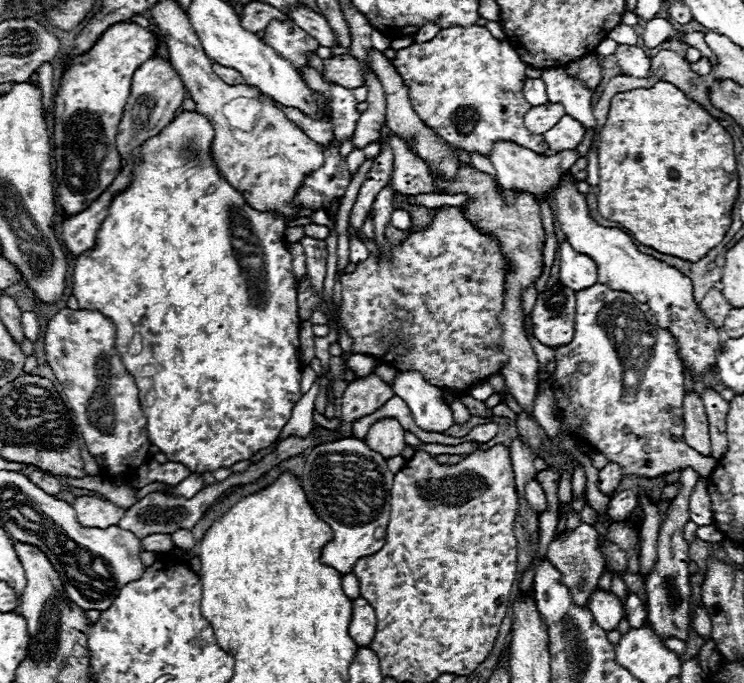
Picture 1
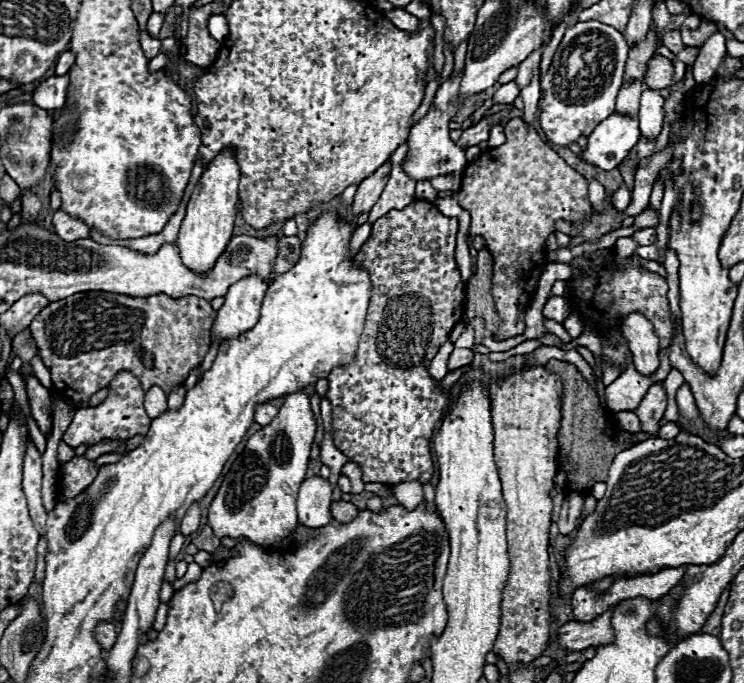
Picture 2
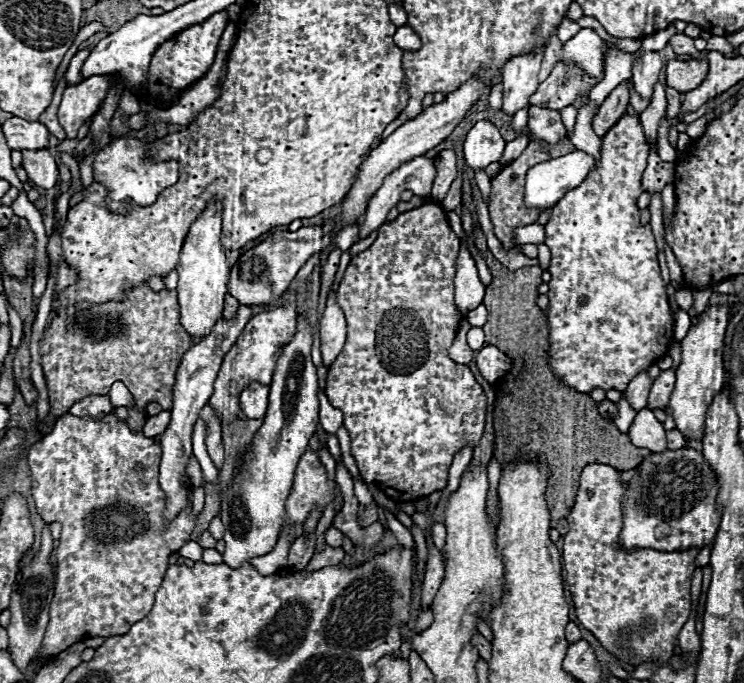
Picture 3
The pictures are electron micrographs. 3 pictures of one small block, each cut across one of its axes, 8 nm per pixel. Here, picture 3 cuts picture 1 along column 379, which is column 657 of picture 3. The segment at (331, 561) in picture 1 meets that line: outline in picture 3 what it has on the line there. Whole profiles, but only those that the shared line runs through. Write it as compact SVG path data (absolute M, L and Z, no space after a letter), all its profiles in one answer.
M680 448L680 450L664 450L662 454L648 454L638 464L638 474L632 476L628 488L622 498L622 530L618 536L620 548L626 552L634 552L638 548L652 548L662 552L682 552L692 548L712 548L716 530L722 518L722 510L716 506L716 498L720 492L720 482L716 472L706 462L704 454L694 448Z

